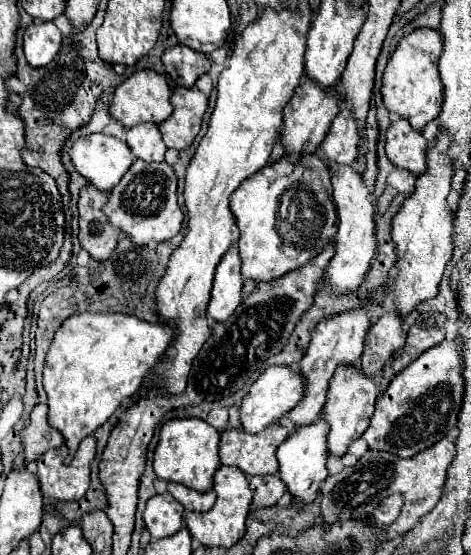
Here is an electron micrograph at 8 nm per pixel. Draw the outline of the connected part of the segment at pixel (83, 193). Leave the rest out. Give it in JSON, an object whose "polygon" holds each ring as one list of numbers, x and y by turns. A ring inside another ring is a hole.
{"polygon":[[92,184,82,186,78,198,78,212,80,212,80,244,82,248,96,260,108,260,118,244,118,236,122,234,116,226,110,224,108,216,104,214,104,206,108,202,108,194,98,190]]}

